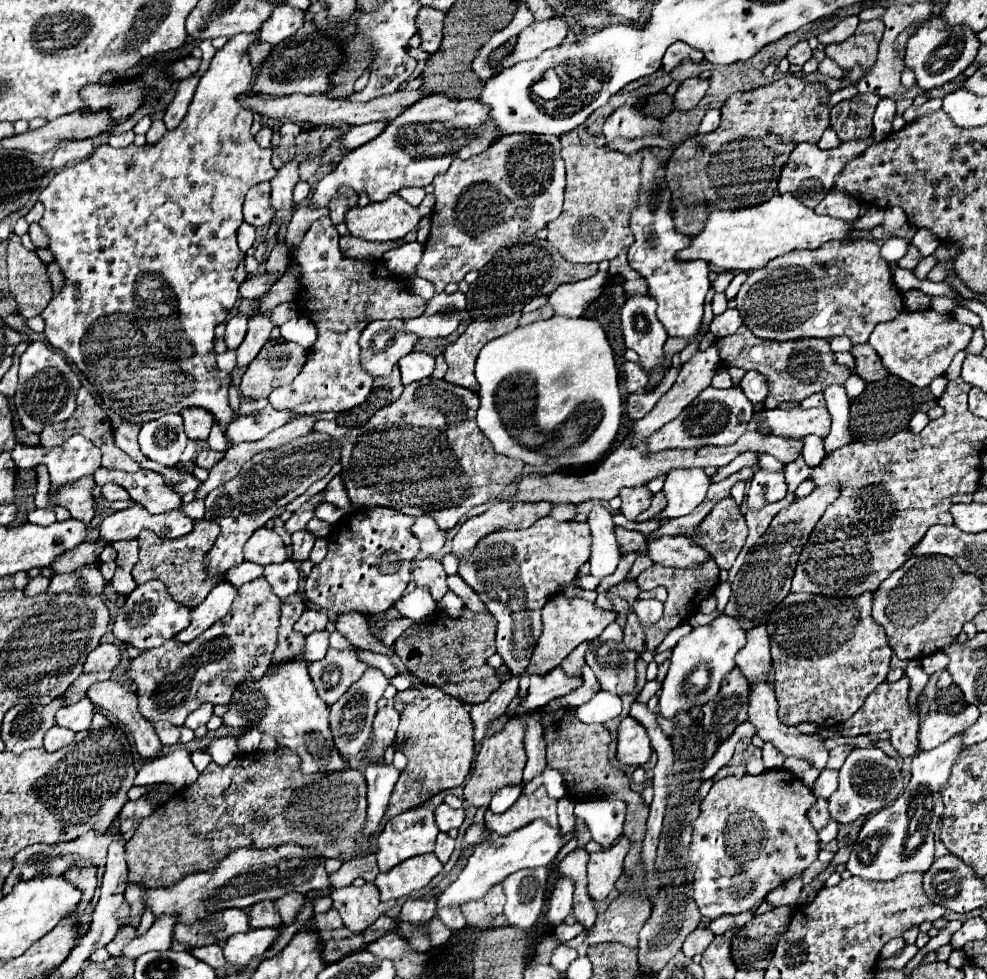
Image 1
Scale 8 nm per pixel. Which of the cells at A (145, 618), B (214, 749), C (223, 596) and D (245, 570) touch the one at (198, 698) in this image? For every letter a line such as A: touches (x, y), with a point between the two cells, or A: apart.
A: touches (160, 645)
B: apart
C: touches (210, 625)
D: touches (250, 581)

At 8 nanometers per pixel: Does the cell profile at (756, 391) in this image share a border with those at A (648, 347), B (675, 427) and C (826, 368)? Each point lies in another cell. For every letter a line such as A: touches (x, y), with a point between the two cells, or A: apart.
A: apart
B: touches (744, 394)
C: touches (764, 380)

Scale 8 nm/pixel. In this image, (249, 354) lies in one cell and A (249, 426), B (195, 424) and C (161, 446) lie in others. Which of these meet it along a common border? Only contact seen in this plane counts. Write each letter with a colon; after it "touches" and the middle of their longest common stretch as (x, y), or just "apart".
A: apart
B: apart
C: apart

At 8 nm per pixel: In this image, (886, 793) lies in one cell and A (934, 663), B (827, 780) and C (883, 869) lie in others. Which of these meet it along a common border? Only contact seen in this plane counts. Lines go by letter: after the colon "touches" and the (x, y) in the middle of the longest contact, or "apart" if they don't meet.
A: apart
B: touches (837, 784)
C: touches (890, 803)

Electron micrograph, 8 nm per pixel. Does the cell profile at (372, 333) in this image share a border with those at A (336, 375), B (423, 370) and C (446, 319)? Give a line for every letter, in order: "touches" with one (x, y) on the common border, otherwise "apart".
A: touches (359, 344)
B: touches (404, 355)
C: touches (408, 331)

